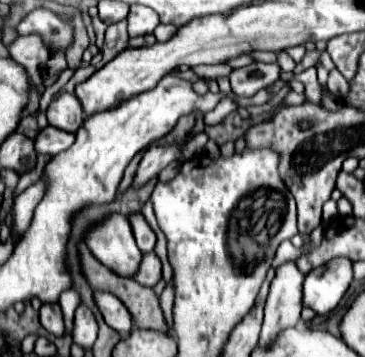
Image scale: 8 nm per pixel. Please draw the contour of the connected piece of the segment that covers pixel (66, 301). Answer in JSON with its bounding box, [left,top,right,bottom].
[58,289,80,331]

